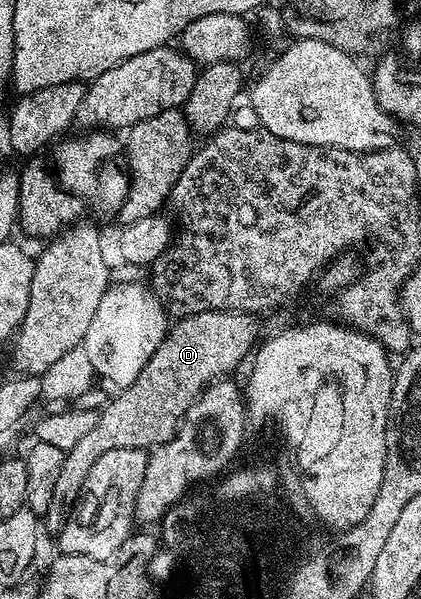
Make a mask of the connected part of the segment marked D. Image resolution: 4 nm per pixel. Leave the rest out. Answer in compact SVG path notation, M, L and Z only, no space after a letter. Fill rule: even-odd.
M207 311L190 317L182 317L177 326L170 328L165 341L159 343L155 355L139 371L135 383L124 386L117 398L115 396L98 412L95 427L88 435L83 435L75 447L65 450L63 468L59 479L55 479L55 495L51 495L51 507L43 515L43 525L60 534L65 522L70 520L71 510L81 496L87 471L107 451L116 449L152 450L167 443L177 434L181 420L205 386L224 378L245 356L254 352L253 340L257 337L257 325L252 313L220 313Z

